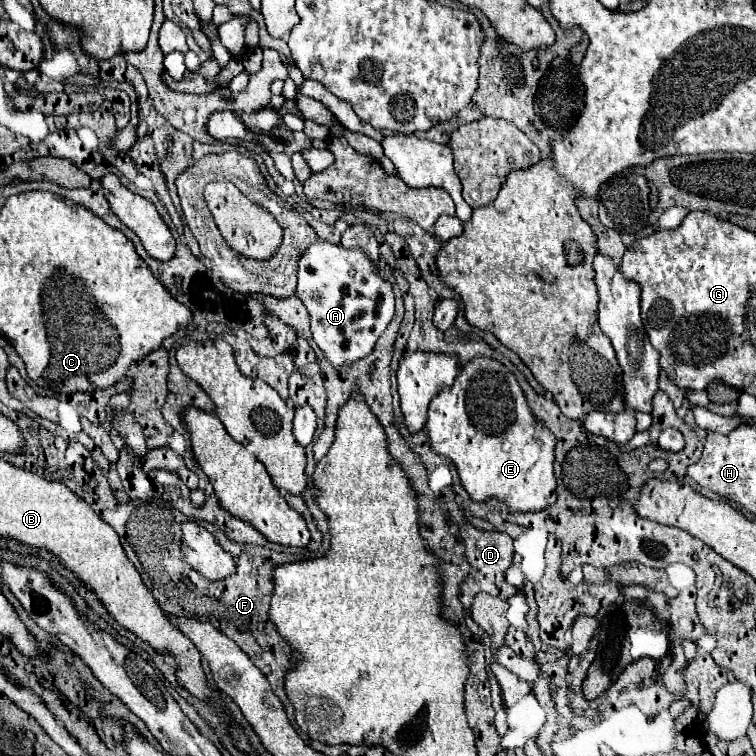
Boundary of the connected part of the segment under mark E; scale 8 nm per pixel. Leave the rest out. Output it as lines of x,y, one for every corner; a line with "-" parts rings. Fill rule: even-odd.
476,358
472,364
460,368
454,386
440,392
430,402
426,434
430,450
448,458
456,470
460,484
474,502
486,502
490,498
502,498
508,512
540,512
556,502
556,478
554,478
554,436
546,428
536,424
532,412
528,412
526,398
510,370
498,360

